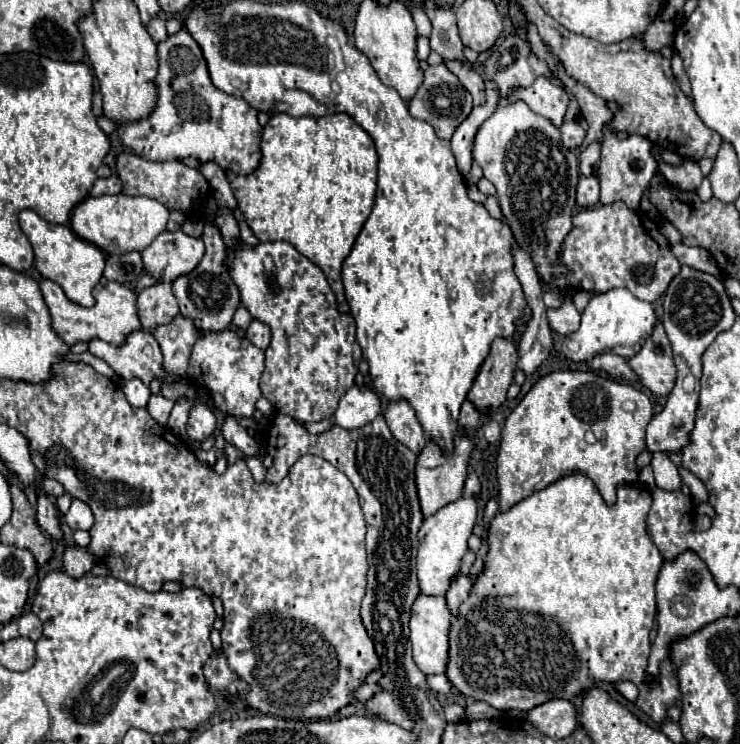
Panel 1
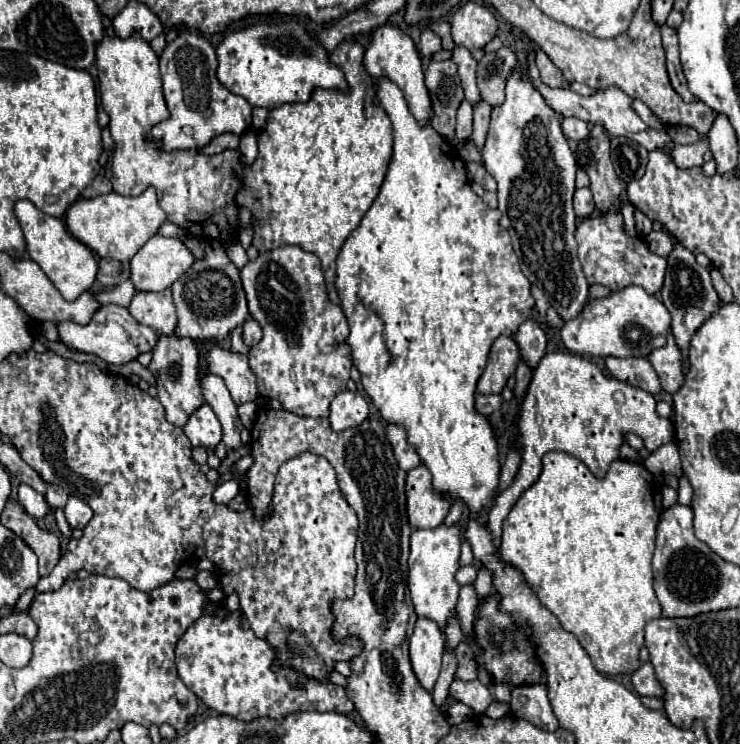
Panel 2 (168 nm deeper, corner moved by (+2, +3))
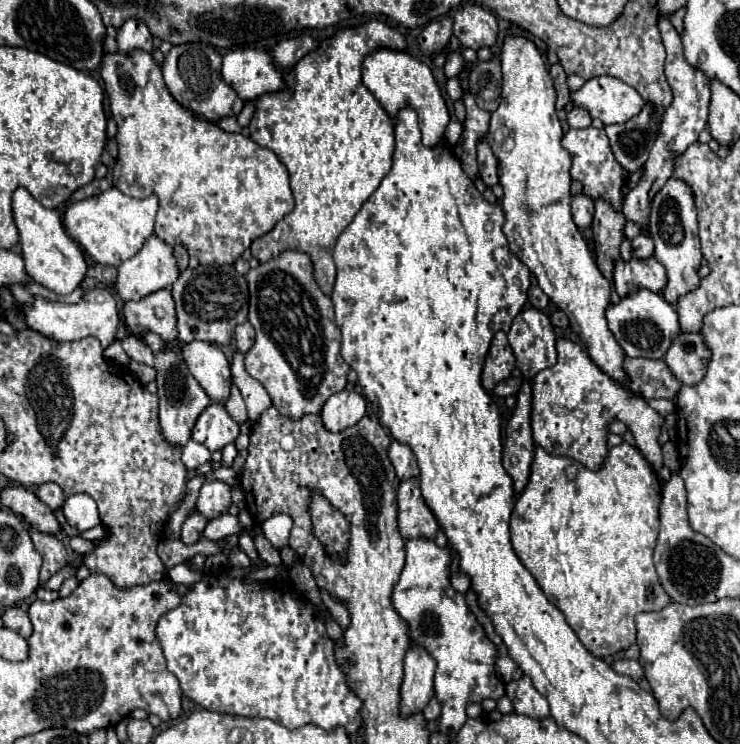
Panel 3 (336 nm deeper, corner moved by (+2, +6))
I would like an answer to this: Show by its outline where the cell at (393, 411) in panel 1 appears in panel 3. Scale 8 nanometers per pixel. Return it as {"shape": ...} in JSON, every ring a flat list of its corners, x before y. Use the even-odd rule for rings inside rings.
{"shape":[[393,440,389,446,389,460,391,460,399,480,409,480,409,478,419,476,419,466,417,466,417,460,409,446]]}

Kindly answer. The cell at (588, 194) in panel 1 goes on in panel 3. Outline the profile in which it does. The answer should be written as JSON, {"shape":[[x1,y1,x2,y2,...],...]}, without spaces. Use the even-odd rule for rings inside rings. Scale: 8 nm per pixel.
{"shape":[[577,194,573,198,571,208,573,208,573,222,581,230,589,228,591,222,593,222,593,200,589,196,585,196,585,194]]}

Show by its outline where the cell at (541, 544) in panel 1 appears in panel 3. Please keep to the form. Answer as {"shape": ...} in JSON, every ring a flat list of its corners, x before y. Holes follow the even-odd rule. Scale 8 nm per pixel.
{"shape":[[621,442,619,446,609,448,603,464,599,470,589,470,587,466,583,466,581,462,569,458,569,456,553,456,549,452,545,452,541,446,535,446,535,460,531,466,531,478,529,484,525,486,523,494,519,496,513,514,511,514,511,542,513,542,513,550,519,556,519,560,523,562,523,566,533,574,533,578,537,580,537,584,541,586,541,590,545,592,545,596,565,614,567,624,575,630,575,634,579,636,579,640,583,642,583,646,595,654,597,658,607,658,615,652,627,650,631,644,635,644,635,614,639,612,649,612,649,610,661,610,665,608,671,598,667,596,665,588,659,582,659,576,655,572,653,566,653,548,657,544,657,532,659,532,659,504,661,504,661,482,657,478,657,472,651,468,651,464,641,456,641,452,627,444],[649,588,655,592,655,600,647,598]]}

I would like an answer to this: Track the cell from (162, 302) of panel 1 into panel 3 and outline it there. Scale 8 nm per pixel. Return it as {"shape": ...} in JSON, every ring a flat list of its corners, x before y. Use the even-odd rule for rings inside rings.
{"shape":[[171,288,157,290,139,302,127,302,123,314,127,330,135,336,143,338,147,332,155,332,165,342,177,340,177,318]]}

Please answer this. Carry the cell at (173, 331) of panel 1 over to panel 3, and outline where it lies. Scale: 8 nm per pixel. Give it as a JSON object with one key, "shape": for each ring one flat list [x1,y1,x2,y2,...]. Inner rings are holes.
{"shape":[[125,336,121,340,121,346,131,360,157,368,157,384,159,384,157,396,159,396,161,434,167,440,167,444,171,444,175,448,183,448,191,440,191,430,193,430,193,424,197,422,197,416,211,404,211,398,199,386,199,382,191,376,191,372,187,370,187,366,183,364,181,356,179,356,179,352,167,350,167,352,161,352,161,354,151,354,149,348,145,346,145,342,141,342,135,336]]}

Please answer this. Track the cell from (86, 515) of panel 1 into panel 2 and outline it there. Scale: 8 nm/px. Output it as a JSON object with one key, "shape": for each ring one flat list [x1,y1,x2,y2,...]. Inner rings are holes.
{"shape":[[69,497,67,505,65,505,65,517,67,517,67,521,69,521,71,527,83,529,83,527,91,521,93,511,91,511,91,507,89,507,87,503,83,503,81,499]]}

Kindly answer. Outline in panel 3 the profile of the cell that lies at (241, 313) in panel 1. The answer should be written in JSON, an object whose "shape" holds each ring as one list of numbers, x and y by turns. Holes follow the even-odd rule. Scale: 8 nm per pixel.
{"shape":[[237,352,235,358,233,358,233,362,231,362,231,374,233,374,235,384,239,386,239,390,243,394,245,404,247,404,249,420,251,422,257,422,257,416,261,416,261,412,265,412,265,408,271,406,271,398,269,398,267,390,255,378,251,378,245,372,243,354,241,352]]}

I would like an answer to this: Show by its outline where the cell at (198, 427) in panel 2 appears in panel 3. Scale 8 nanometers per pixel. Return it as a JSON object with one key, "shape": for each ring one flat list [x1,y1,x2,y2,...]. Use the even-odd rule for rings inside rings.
{"shape":[[219,402,209,404,193,428,193,440,207,446,211,452,223,450,223,446,235,442,237,436,239,424,227,414,225,406]]}

